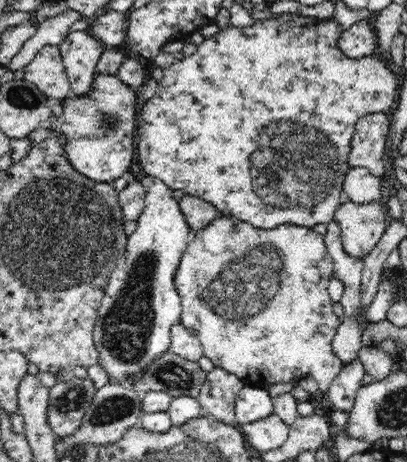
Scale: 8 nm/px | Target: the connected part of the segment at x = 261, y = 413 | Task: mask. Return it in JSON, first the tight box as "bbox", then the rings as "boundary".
{"bbox":[234,385,274,425],"boundary":[[[244,385],[236,398],[234,411],[238,425],[264,419],[274,411],[273,398],[266,387]]]}

